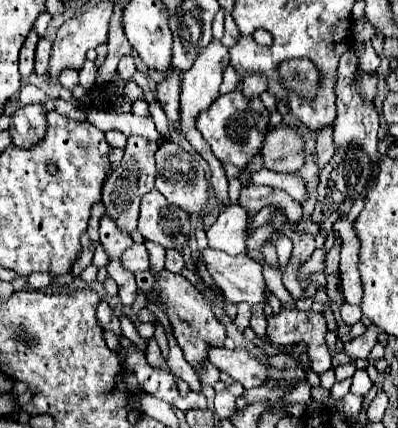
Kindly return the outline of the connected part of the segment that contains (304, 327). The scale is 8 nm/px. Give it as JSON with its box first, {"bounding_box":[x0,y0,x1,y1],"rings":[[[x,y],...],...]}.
{"bounding_box":[267,311,331,373],"rings":[[[287,311],[267,319],[267,337],[273,347],[283,349],[297,341],[307,343],[309,363],[315,373],[325,373],[331,369],[331,355],[325,345],[327,323],[321,313],[315,311]]]}

